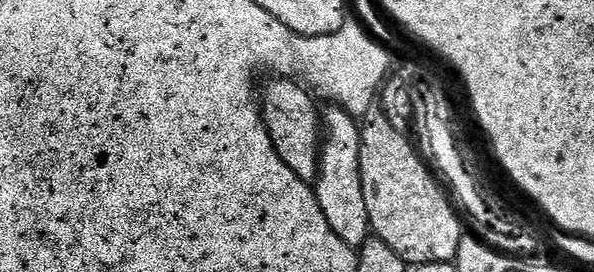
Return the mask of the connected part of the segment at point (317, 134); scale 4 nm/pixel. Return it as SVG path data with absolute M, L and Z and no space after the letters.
M277 75L266 81L269 82L266 83L265 90L262 88L259 93L259 104L261 119L271 135L271 143L279 159L283 159L283 163L287 163L291 171L295 171L299 180L316 182L323 140L323 117L319 109L317 113L318 102L314 94L296 80Z

